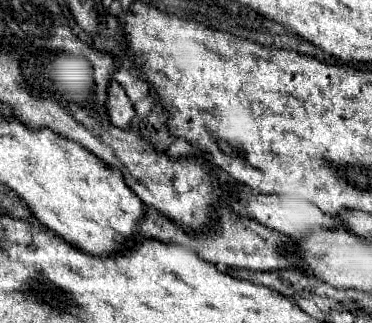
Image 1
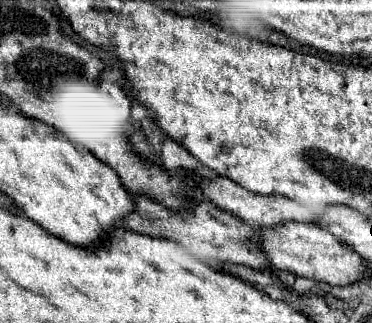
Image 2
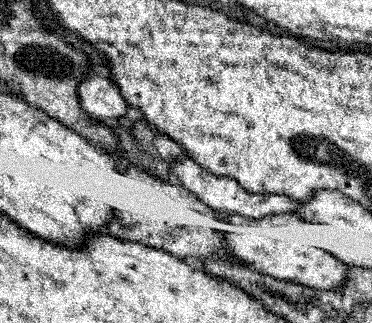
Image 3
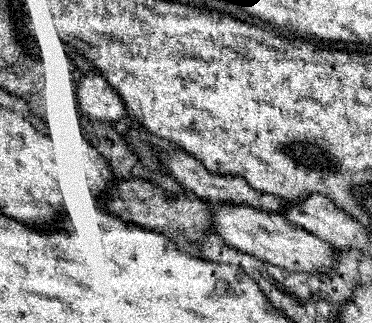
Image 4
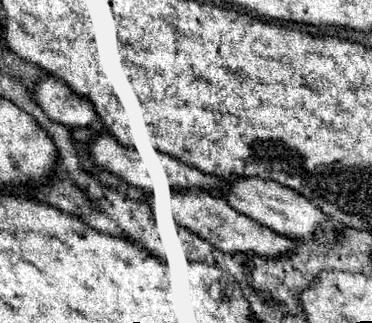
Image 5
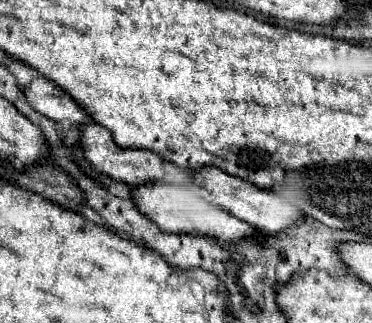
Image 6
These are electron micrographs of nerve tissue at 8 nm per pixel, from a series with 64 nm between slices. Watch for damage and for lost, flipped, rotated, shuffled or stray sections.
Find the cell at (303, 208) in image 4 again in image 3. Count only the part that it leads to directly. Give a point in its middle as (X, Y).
(327, 209)

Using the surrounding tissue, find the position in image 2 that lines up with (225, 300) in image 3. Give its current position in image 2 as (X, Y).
(227, 292)

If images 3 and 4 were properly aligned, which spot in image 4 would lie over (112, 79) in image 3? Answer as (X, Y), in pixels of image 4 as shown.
(118, 81)

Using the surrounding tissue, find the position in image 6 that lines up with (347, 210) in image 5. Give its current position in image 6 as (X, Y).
(339, 212)

